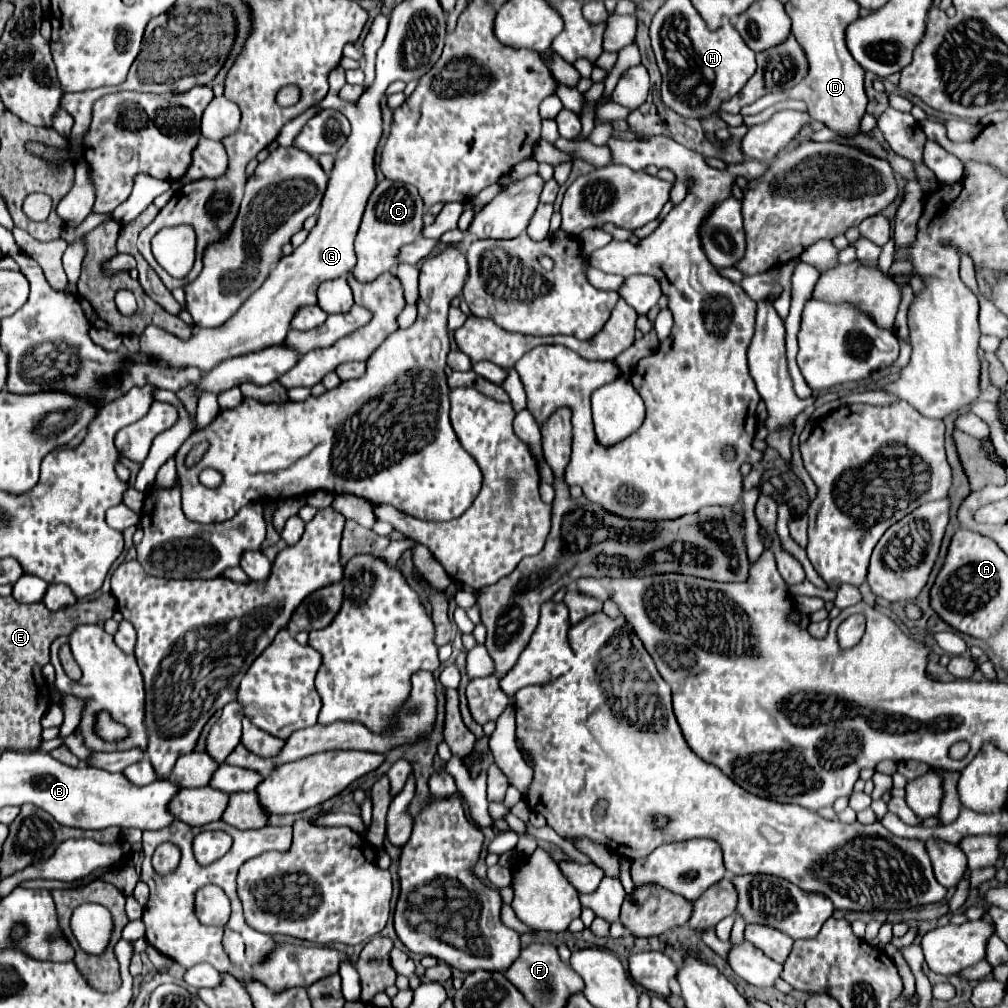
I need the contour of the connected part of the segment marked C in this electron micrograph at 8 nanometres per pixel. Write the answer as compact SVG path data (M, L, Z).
M389 179L379 181L367 201L359 233L355 237L357 265L353 269L353 275L359 281L373 281L381 273L391 271L395 265L399 265L395 255L401 245L413 243L421 235L423 213L425 213L423 201L413 185L397 183L397 181L389 181Z

